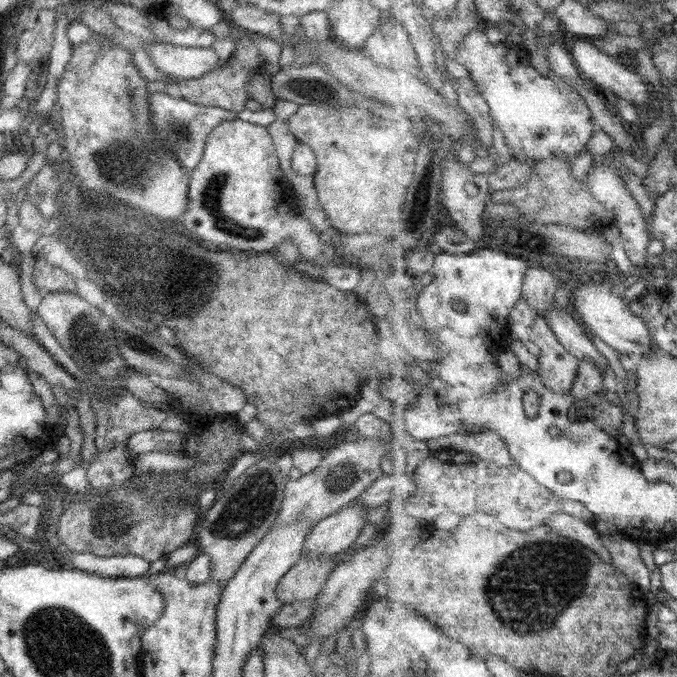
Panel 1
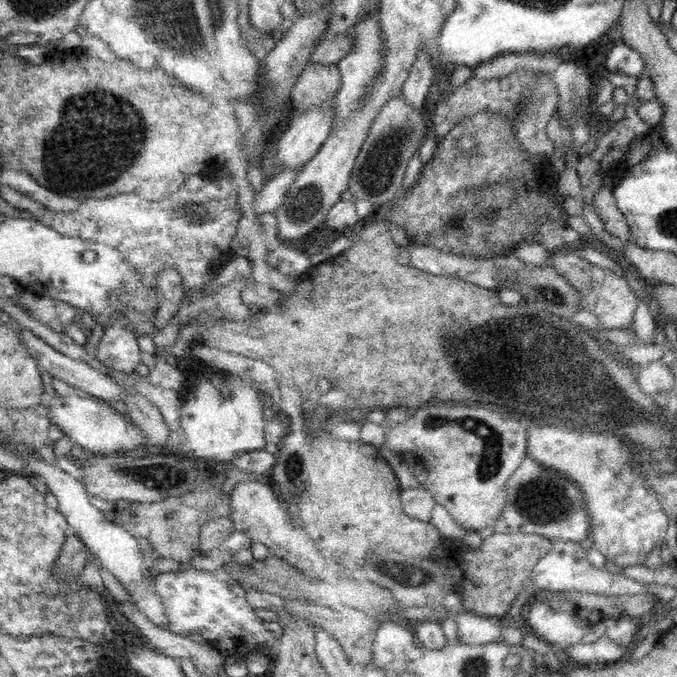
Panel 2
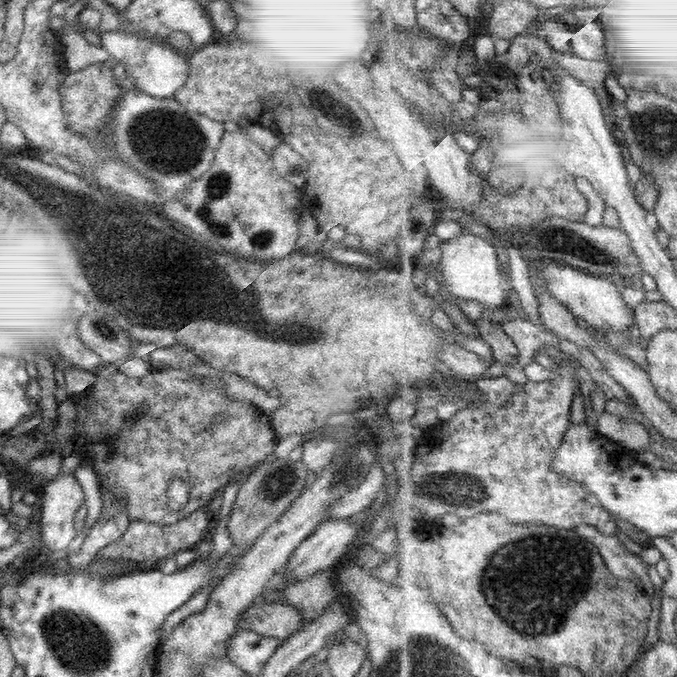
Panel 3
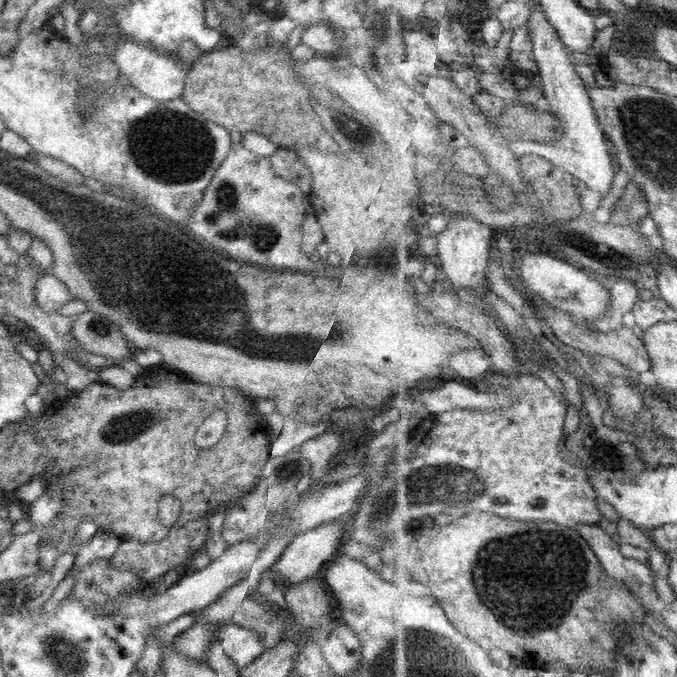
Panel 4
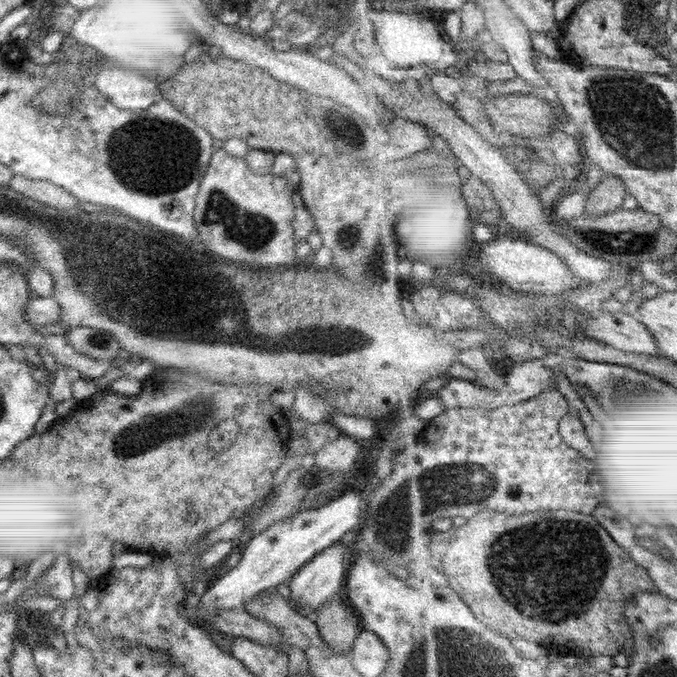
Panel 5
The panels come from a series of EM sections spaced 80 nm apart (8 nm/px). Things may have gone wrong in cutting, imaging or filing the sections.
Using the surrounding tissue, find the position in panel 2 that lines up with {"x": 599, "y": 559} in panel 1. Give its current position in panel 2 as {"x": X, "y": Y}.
{"x": 35, "y": 183}

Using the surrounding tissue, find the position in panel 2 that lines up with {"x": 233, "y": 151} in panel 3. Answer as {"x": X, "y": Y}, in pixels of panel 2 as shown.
{"x": 478, "y": 505}

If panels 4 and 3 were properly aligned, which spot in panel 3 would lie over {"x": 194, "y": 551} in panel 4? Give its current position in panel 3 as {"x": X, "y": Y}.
{"x": 205, "y": 535}

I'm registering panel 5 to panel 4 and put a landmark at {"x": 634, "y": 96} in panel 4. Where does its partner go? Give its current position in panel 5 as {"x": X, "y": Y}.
{"x": 605, "y": 76}

